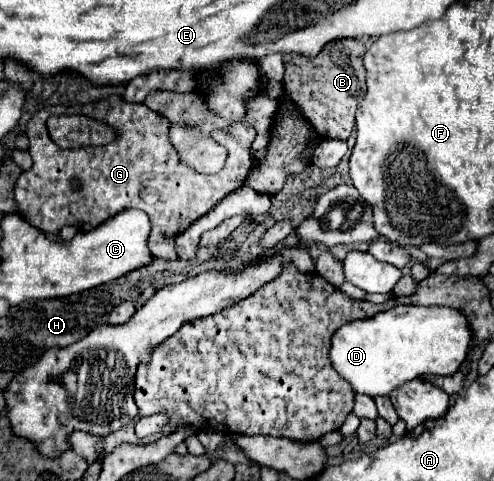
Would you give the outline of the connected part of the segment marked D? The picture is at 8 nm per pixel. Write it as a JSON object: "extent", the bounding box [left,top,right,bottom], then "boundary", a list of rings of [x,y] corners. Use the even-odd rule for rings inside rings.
{"extent":[330,306,472,396],"boundary":[[[396,306],[366,320],[354,320],[332,336],[330,360],[358,394],[388,396],[394,388],[426,376],[452,376],[472,344],[468,318],[448,306]]]}

